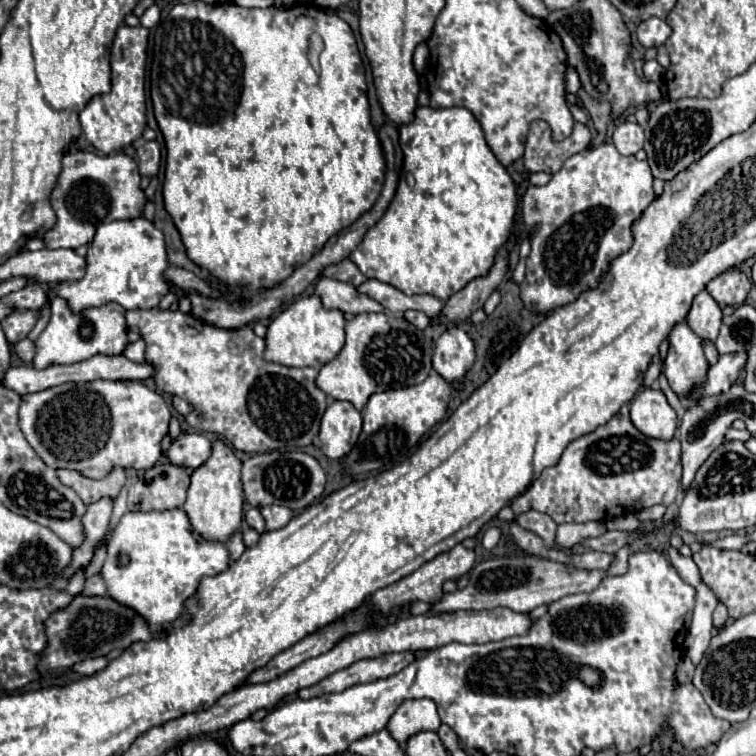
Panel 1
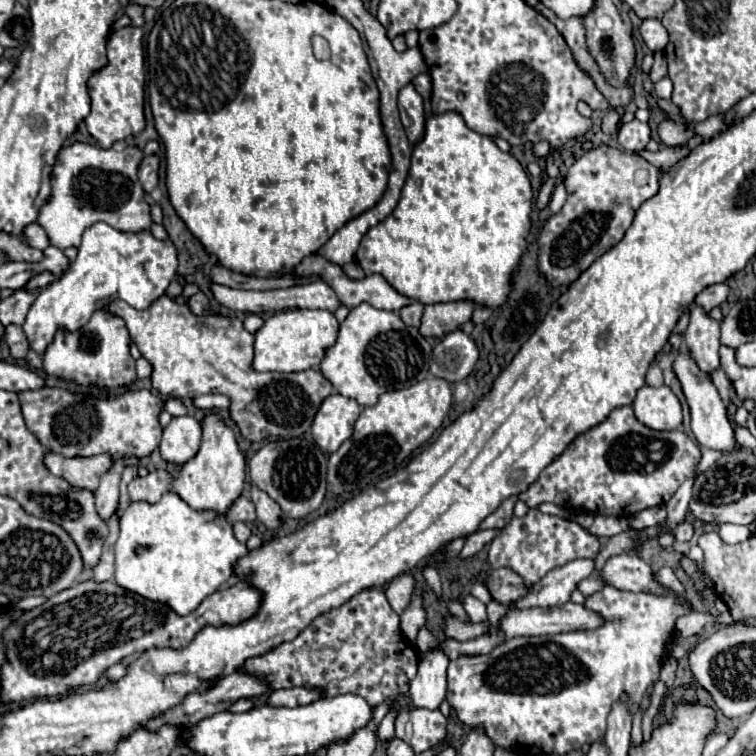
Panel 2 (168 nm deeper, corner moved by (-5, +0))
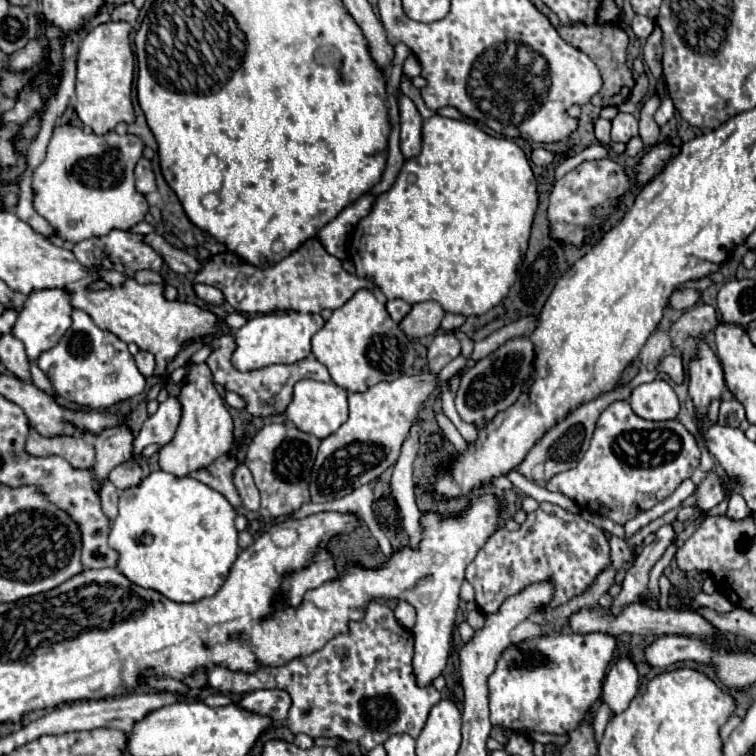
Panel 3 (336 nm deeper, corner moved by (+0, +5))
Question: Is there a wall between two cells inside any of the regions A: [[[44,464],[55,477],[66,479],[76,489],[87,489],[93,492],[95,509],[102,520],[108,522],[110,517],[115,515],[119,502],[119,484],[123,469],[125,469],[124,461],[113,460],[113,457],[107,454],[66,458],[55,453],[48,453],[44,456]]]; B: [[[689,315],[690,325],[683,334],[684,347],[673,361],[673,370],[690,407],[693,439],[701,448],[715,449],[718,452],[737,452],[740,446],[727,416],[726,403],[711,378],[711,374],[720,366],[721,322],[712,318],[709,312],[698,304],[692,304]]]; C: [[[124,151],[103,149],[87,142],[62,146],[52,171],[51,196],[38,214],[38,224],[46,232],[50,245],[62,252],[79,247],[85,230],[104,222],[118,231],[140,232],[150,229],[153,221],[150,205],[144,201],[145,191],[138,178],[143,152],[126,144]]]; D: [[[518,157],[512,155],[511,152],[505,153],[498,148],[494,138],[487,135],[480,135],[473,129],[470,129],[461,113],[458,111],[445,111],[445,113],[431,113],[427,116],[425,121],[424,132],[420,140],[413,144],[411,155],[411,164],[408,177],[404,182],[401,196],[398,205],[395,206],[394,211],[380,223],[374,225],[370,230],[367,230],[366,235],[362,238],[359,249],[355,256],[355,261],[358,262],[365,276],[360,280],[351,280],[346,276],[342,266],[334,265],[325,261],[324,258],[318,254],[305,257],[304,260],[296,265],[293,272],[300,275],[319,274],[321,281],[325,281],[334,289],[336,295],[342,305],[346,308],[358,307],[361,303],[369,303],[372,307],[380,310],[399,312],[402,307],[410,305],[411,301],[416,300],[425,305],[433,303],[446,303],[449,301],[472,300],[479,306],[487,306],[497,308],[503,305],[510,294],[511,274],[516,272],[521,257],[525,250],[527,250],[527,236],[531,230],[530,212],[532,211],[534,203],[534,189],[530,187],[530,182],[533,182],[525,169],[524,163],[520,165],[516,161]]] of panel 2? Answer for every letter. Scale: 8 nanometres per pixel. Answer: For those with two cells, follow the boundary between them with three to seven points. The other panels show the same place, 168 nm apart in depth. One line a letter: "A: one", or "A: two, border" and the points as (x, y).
A: two, border (113, 460), (109, 469), (99, 478), (99, 484), (95, 492)
B: two, border (684, 347), (690, 353), (694, 362), (710, 376)
C: one
D: two, border (365, 276), (372, 273), (380, 274), (399, 292), (411, 300)

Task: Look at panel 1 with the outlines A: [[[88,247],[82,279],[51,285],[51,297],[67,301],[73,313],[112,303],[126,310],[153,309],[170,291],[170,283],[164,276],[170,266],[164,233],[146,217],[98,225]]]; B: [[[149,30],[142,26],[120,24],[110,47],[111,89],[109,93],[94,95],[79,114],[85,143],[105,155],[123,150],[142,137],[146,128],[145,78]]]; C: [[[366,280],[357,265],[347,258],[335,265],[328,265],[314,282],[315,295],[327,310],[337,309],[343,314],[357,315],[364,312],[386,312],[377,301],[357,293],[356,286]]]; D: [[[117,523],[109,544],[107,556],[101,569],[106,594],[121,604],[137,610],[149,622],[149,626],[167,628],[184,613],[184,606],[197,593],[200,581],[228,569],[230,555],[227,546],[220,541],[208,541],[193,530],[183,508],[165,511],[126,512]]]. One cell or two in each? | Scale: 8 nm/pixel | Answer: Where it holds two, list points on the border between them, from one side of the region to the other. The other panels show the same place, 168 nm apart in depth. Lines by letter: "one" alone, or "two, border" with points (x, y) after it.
A: one
B: one
C: two, border (320, 278), (336, 278), (355, 286)
D: one

